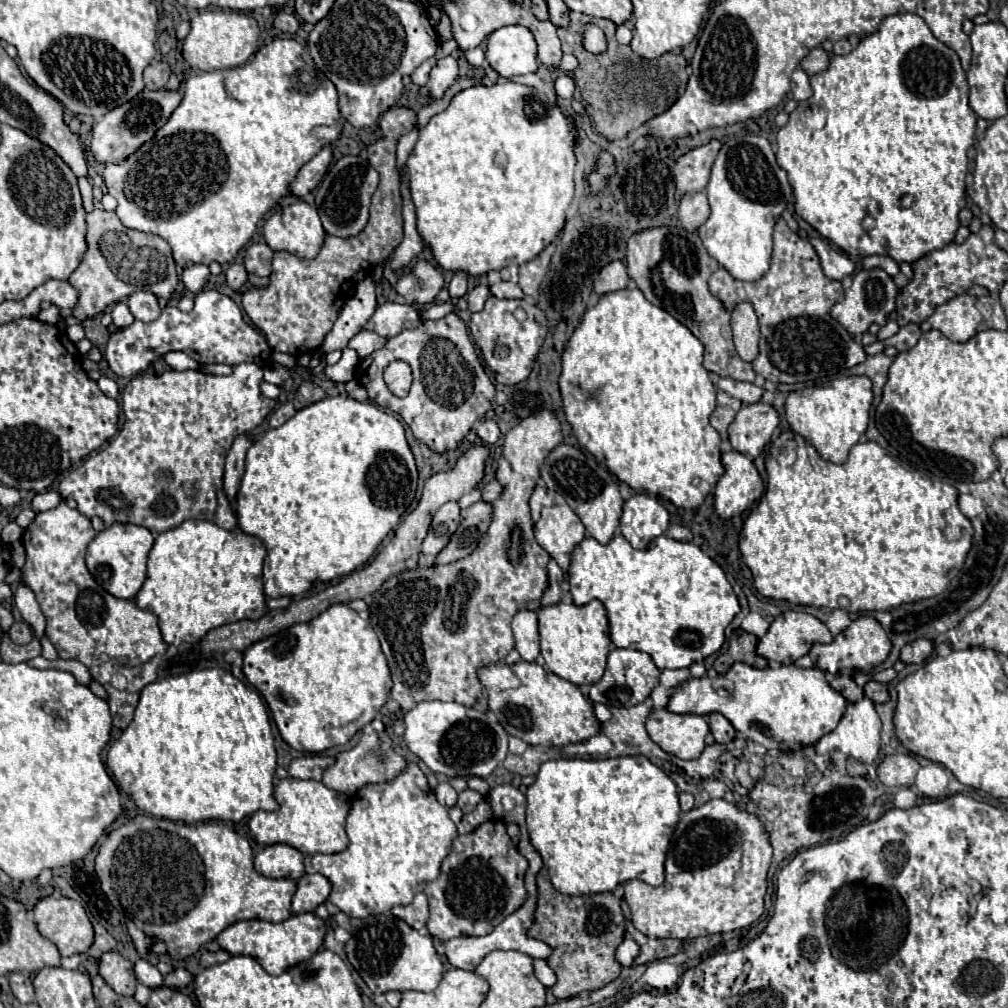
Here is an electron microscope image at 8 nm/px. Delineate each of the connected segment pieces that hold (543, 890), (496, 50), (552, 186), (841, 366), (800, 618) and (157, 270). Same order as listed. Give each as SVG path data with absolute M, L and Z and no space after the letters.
M544 866L536 878L538 906L534 922L528 930L530 938L538 938L552 948L548 964L556 974L556 984L550 988L558 1000L578 996L580 992L592 992L620 976L622 966L616 962L614 952L624 940L626 922L620 908L620 900L610 892L590 896L566 896L554 890L548 868Z
M504 26L488 36L486 60L504 78L536 72L536 40L526 26Z
M498 82L494 86L474 86L468 90L458 92L450 106L432 116L430 122L420 130L420 138L408 158L408 180L410 180L410 192L412 192L412 202L416 206L416 228L422 238L422 242L430 248L434 260L440 264L442 270L446 272L466 272L468 276L482 276L490 270L502 270L512 264L524 264L538 256L560 232L564 226L564 214L568 206L572 204L574 198L574 142L576 142L576 132L570 120L564 116L562 108L550 104L546 94L538 92L536 88L516 84L516 82Z
M780 218L776 228L774 228L774 252L772 252L772 266L770 270L756 282L740 282L734 280L724 268L718 268L712 278L710 278L710 292L714 298L718 298L726 310L734 310L736 304L740 302L750 302L756 310L758 322L760 322L760 354L752 362L754 372L762 374L770 382L784 382L784 384L794 384L794 382L812 382L816 386L826 386L832 382L838 372L852 368L860 362L866 360L864 348L854 342L854 338L830 316L832 306L844 296L844 288L840 282L830 280L820 266L818 254L812 248L812 244L804 238L800 238L796 232L792 232L786 222Z
M784 612L758 640L756 652L768 660L792 664L808 654L814 642L832 642L832 634L826 624L804 612Z
M94 210L86 216L88 224L88 250L80 266L72 272L70 284L78 288L80 298L74 310L76 318L90 318L98 312L104 312L108 306L126 300L132 292L150 290L160 300L168 300L178 284L178 274L172 258L170 246L156 234L144 234L138 230L126 228L114 212Z

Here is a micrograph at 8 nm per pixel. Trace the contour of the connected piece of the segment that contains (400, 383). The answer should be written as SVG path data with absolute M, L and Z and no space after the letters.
M396 360L384 370L384 382L390 388L390 392L396 396L406 396L410 390L410 384L412 384L412 372L402 366L406 366L406 364Z

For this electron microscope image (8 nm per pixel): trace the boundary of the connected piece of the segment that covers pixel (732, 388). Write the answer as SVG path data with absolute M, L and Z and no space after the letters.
M720 378L718 388L724 390L726 394L730 394L732 398L738 398L742 404L752 404L752 402L760 402L764 390L758 388L756 384L750 382L738 382L732 378Z

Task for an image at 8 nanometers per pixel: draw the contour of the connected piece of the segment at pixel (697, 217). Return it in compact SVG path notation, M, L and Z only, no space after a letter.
M696 192L696 194L684 194L678 206L678 220L682 228L686 230L696 230L700 228L710 214L708 198L706 192Z

